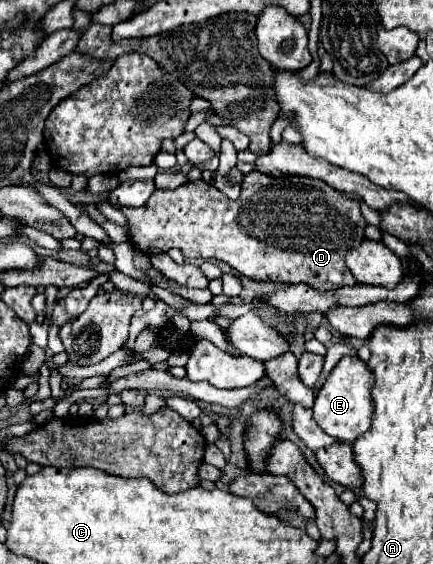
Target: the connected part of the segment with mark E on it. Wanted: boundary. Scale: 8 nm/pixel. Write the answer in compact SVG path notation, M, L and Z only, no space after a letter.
M344 357L316 395L312 411L318 427L344 443L354 443L362 433L366 433L372 423L372 379L372 371L358 357Z

